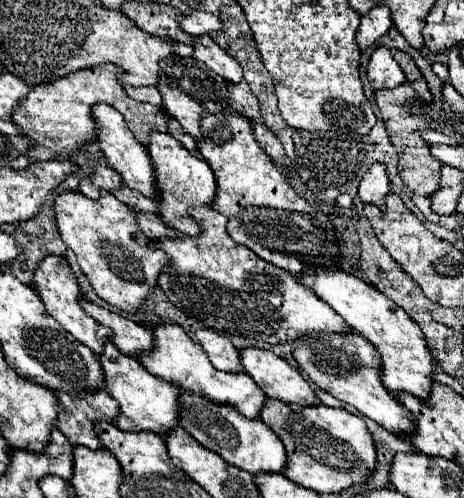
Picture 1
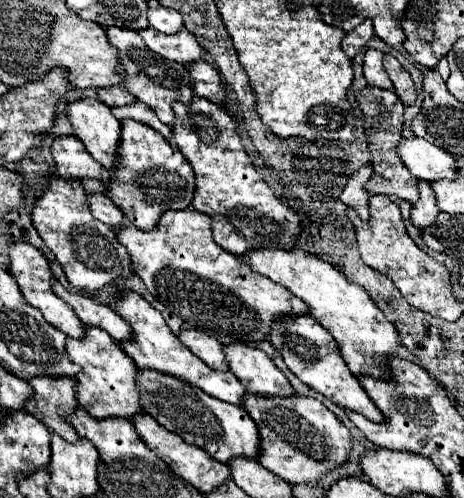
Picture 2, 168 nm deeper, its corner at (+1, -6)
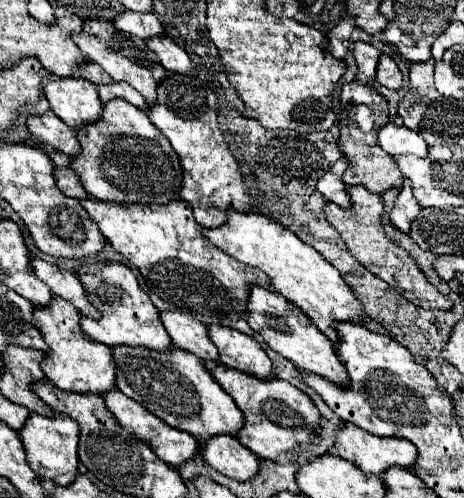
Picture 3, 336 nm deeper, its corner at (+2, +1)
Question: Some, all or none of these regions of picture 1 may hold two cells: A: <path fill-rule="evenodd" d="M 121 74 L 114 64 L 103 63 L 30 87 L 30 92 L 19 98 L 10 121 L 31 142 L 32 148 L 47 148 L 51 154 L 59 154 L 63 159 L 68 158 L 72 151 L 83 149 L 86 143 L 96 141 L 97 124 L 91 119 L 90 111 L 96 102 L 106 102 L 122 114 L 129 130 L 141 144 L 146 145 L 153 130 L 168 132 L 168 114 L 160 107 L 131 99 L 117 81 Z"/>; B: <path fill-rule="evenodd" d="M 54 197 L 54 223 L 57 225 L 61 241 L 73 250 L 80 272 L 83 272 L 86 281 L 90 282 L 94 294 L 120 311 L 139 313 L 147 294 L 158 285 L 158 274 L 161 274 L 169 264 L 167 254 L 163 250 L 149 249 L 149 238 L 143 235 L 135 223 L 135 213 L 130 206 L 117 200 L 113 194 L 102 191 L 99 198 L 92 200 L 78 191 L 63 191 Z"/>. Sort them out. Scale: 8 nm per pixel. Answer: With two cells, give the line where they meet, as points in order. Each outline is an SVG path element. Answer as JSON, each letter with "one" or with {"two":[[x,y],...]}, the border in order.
{"A":"one","B":"one"}

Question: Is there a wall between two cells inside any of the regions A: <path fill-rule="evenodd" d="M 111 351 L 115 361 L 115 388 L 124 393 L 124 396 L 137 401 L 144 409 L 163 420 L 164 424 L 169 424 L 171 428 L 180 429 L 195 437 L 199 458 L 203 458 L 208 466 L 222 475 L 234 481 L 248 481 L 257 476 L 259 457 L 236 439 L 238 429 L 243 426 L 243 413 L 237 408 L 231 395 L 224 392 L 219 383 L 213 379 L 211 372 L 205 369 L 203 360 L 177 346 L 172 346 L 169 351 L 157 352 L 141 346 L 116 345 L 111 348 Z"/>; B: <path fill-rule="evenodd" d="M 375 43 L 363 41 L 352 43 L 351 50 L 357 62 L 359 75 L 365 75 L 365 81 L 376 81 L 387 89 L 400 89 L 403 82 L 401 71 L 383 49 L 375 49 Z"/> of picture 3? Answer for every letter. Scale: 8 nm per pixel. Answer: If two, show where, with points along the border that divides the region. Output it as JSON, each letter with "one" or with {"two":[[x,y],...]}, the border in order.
{"A":{"two":[[235,436],[222,433],[210,436],[207,439],[197,440]]},"B":{"two":[[383,51],[378,57],[374,80]]}}

